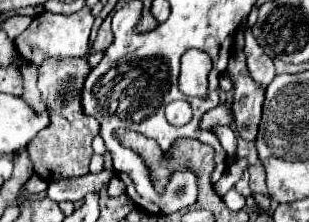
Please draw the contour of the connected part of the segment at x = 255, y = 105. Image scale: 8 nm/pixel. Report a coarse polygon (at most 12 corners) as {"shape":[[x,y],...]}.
{"shape":[[232,56],[232,112],[238,134],[254,140],[266,88],[252,80],[244,56]]}

